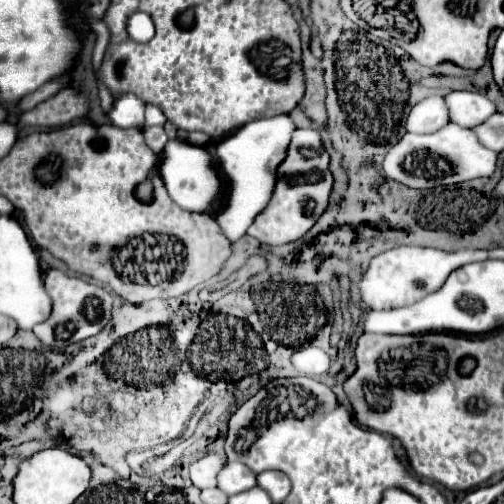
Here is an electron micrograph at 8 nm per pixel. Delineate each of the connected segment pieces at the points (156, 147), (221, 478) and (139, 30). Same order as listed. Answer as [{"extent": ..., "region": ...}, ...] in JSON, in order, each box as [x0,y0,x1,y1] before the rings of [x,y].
[{"extent":[143,126,167,154],"region":[[[145,126],[143,128],[143,136],[145,136],[145,144],[155,152],[155,154],[161,154],[165,142],[167,142],[167,136],[165,136],[165,130],[163,126]]]},{"extent":[217,462,255,496],"region":[[[227,462],[225,468],[221,468],[221,472],[217,474],[217,488],[227,496],[239,494],[253,486],[255,486],[255,472],[241,462]]]},{"extent":[127,12,155,42],"region":[[[135,12],[127,22],[127,32],[135,42],[149,42],[155,36],[155,26],[149,14]]]}]

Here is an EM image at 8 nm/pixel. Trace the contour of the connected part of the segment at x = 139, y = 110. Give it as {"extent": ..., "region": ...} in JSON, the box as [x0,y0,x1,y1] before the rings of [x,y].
{"extent":[109,94,145,128],"region":[[[133,94],[119,96],[109,113],[111,122],[120,128],[142,128],[145,121],[145,103]]]}

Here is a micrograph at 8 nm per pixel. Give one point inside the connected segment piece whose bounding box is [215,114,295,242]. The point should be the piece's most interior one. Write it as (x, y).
(249, 157)

